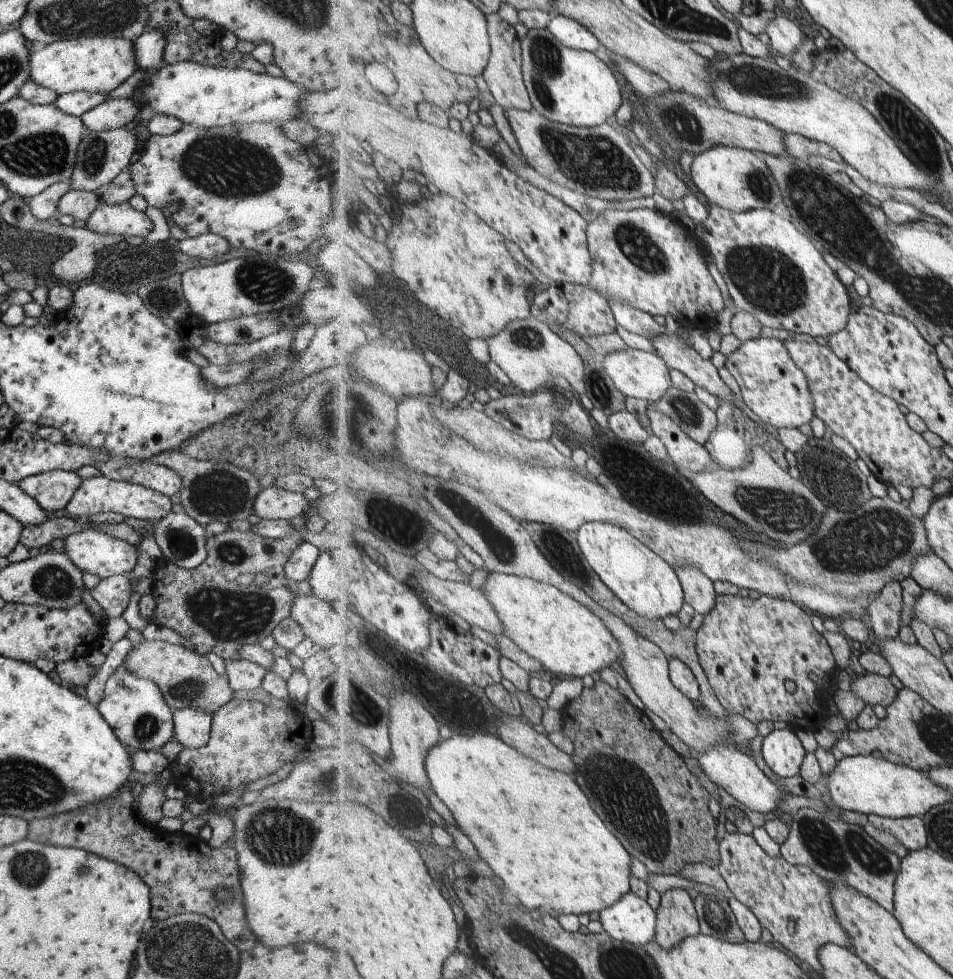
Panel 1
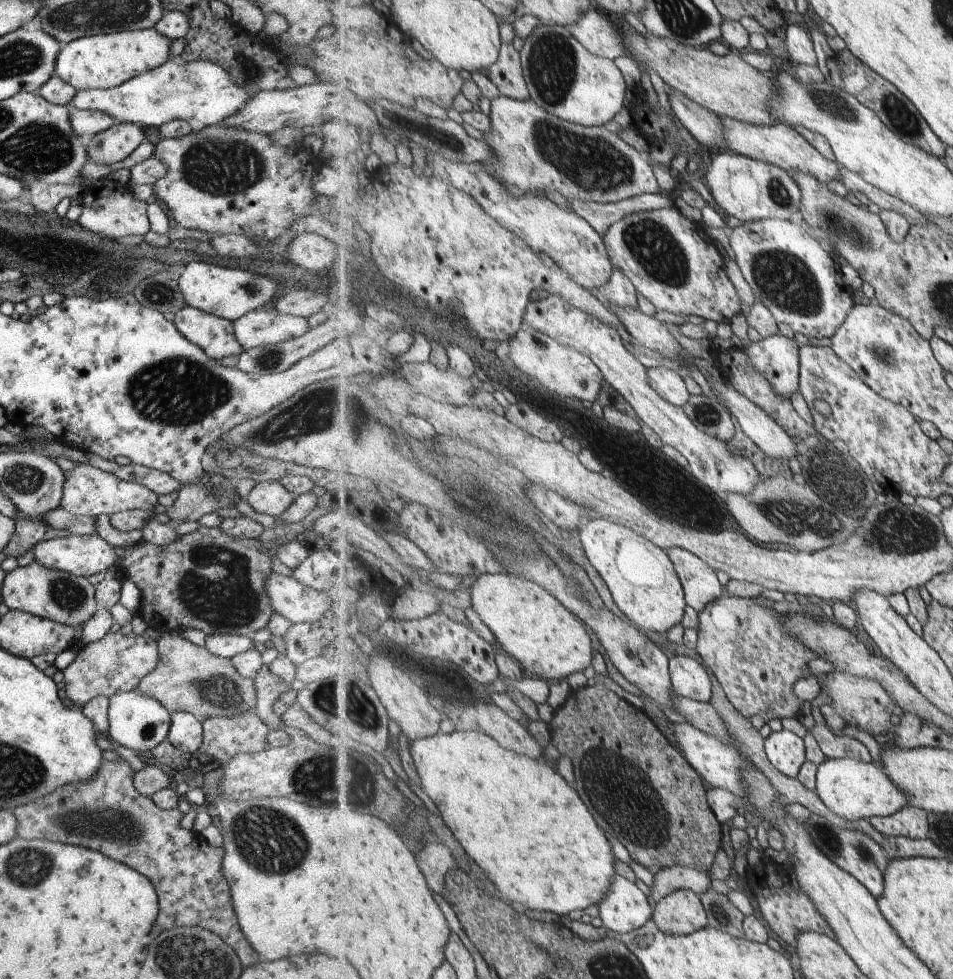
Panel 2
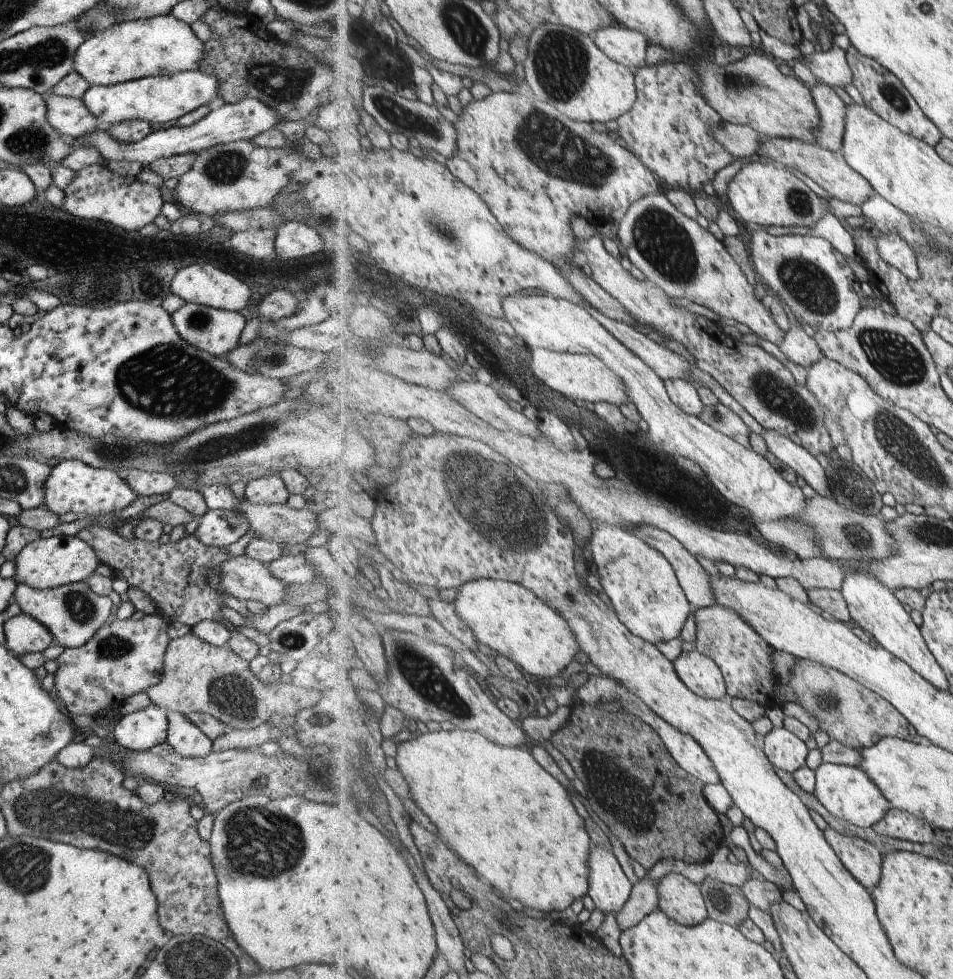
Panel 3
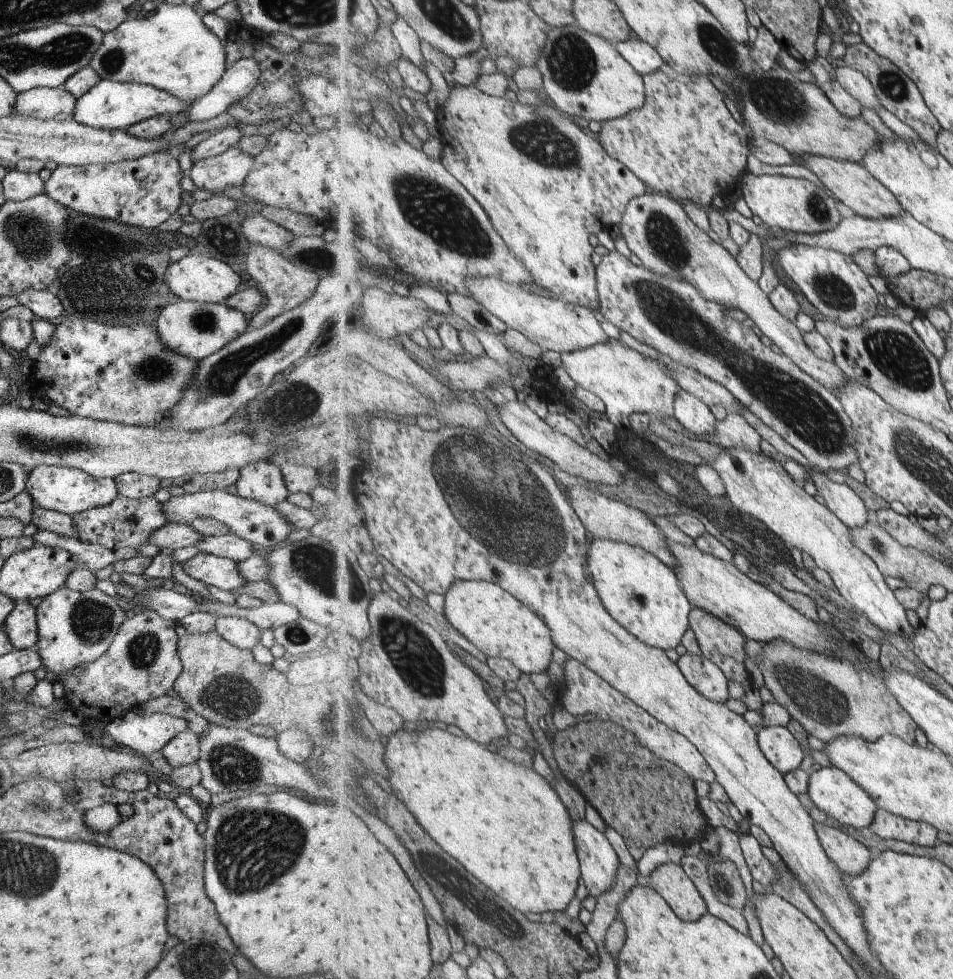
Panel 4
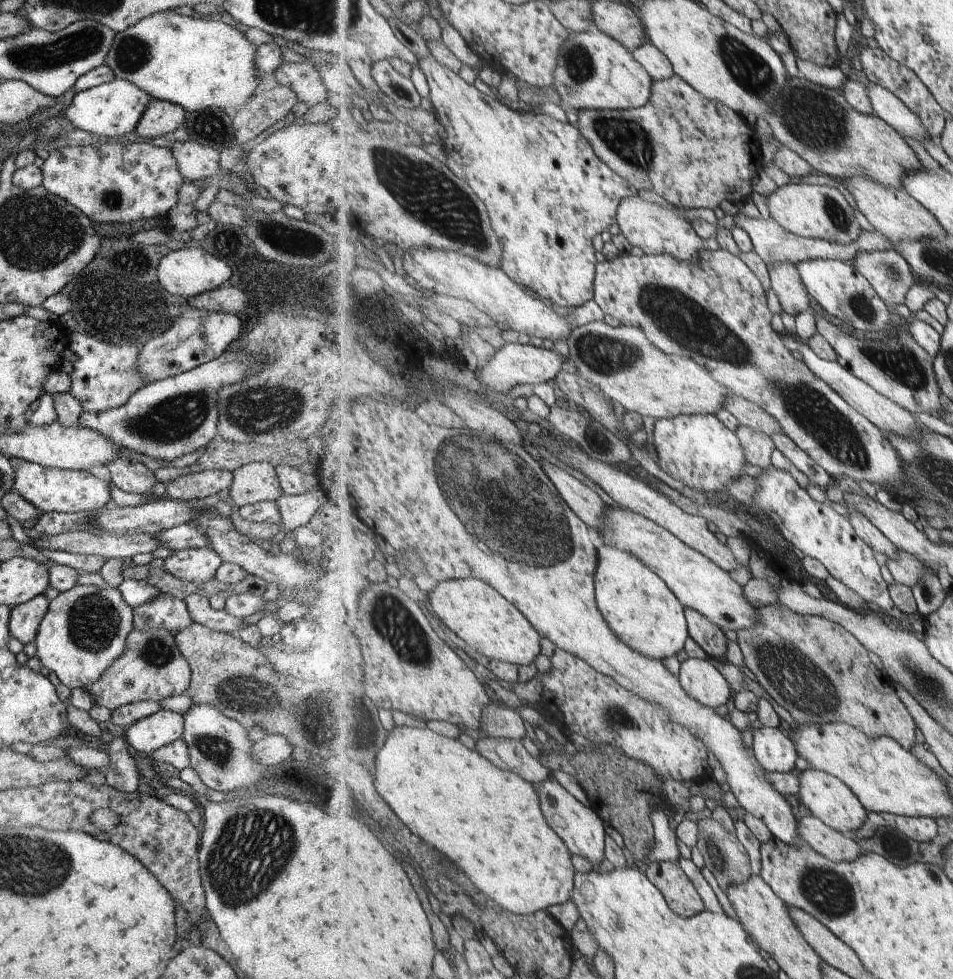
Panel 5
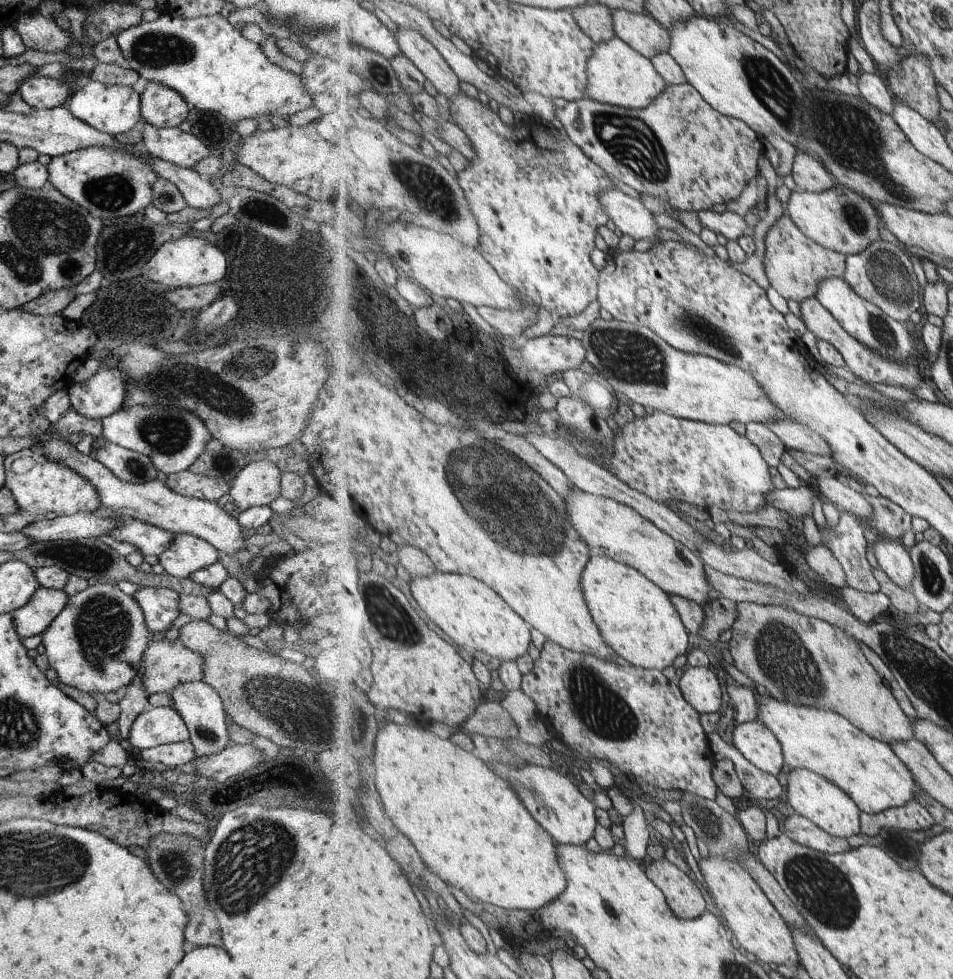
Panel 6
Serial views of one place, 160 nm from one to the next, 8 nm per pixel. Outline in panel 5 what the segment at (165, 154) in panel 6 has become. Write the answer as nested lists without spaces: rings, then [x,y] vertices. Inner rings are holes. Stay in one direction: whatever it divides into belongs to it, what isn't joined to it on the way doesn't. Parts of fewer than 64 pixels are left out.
[[[171,136],[167,139],[172,142],[169,150],[179,174],[185,181],[193,182],[209,176],[217,178],[222,173],[217,166],[219,150],[203,146],[189,138],[184,142],[174,140]]]

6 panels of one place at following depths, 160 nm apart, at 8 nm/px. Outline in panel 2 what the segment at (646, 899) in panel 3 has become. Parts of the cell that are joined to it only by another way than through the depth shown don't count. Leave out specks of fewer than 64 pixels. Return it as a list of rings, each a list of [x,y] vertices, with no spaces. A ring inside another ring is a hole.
[[[685,865],[668,867],[654,874],[653,884],[649,888],[648,901],[655,908],[660,900],[676,890],[692,890],[698,895],[702,895],[710,888],[711,877],[706,871]]]

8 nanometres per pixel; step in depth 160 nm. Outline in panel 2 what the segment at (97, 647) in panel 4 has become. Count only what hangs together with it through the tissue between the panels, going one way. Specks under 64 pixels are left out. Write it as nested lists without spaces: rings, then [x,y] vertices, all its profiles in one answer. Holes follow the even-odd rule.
[[[35,561],[4,574],[1,600],[10,610],[46,618],[68,627],[82,624],[96,611],[95,586],[86,577],[42,567]]]

